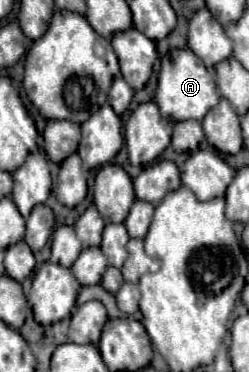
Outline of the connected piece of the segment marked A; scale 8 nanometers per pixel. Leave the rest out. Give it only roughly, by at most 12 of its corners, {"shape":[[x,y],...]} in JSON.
{"shape":[[190,52],[162,58],[154,102],[174,122],[202,120],[218,94]]}

